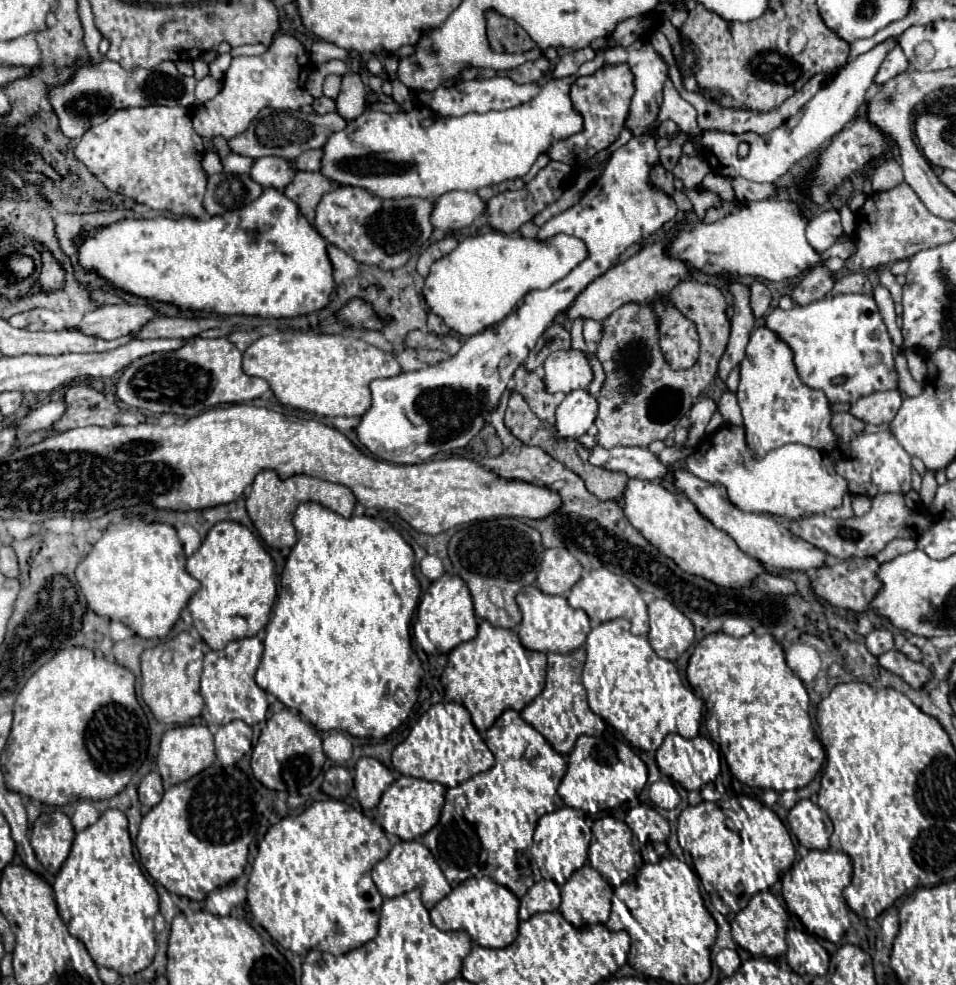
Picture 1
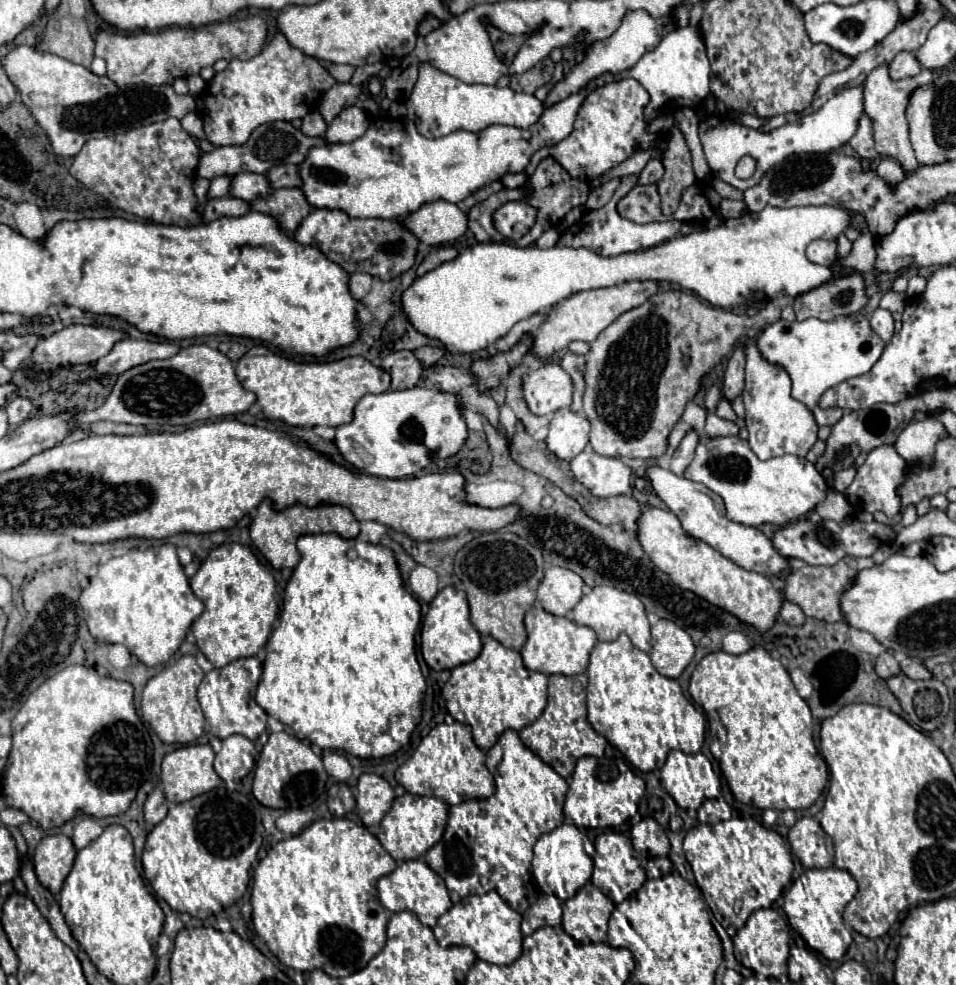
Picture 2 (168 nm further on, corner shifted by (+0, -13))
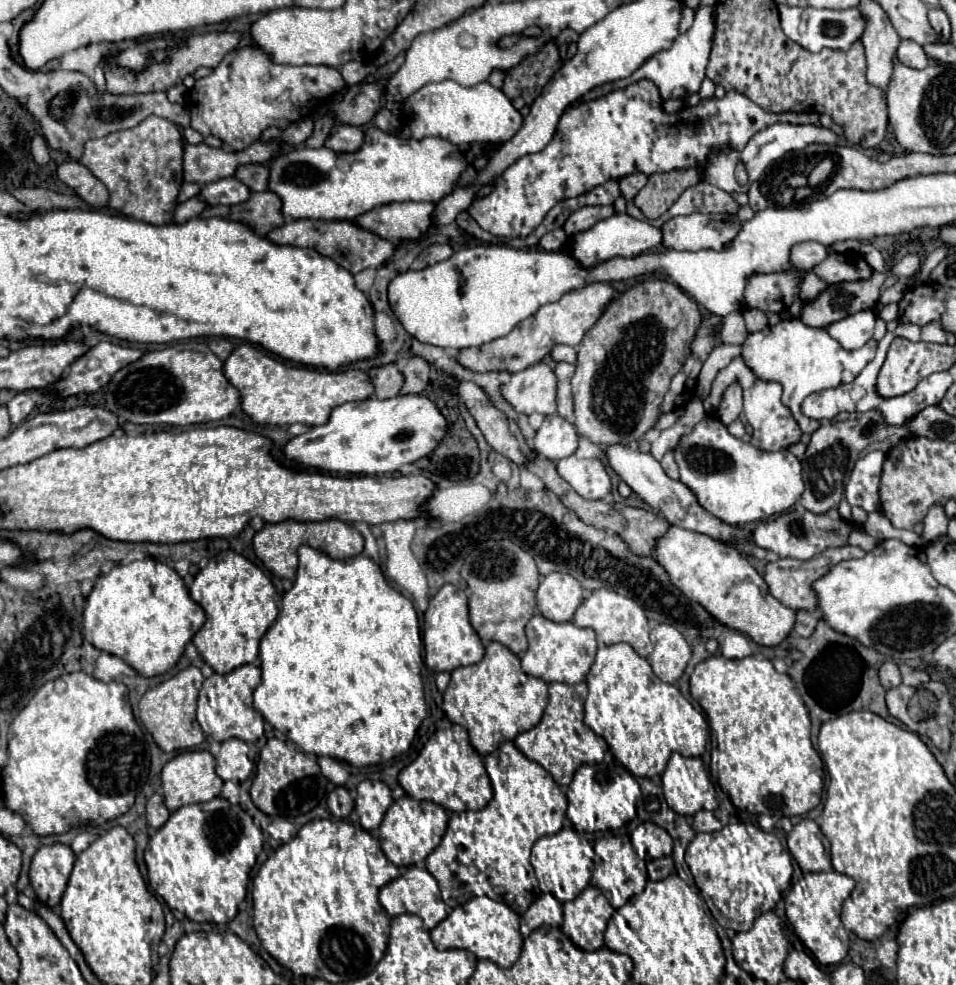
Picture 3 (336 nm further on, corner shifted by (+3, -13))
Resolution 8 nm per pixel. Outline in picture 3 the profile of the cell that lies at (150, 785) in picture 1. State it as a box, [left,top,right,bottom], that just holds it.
[146,793,170,829]

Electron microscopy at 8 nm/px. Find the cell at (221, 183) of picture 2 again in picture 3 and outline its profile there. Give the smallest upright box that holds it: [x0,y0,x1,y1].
[172,197,206,223]

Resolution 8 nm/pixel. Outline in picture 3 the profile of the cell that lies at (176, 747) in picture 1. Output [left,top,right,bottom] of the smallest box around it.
[162,751,224,811]

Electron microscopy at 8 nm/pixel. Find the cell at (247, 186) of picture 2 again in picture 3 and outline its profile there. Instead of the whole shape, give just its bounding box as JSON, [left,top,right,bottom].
[198,177,250,205]

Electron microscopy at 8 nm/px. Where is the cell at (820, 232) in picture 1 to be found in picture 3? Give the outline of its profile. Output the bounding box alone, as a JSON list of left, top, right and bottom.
[790,241,828,269]

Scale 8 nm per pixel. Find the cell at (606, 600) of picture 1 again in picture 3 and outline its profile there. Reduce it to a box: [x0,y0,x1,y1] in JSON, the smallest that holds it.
[572,589,654,657]

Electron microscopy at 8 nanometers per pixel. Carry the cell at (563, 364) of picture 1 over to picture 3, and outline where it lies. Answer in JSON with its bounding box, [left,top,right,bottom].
[502,363,556,415]

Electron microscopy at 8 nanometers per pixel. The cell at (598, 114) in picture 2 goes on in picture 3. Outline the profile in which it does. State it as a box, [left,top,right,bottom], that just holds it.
[468,79,820,237]

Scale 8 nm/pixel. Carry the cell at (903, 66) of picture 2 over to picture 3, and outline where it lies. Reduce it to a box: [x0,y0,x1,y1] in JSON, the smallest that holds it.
[896,39,928,69]

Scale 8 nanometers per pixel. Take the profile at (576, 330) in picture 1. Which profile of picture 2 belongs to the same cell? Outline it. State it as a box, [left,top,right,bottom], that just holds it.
[561,351,585,413]

